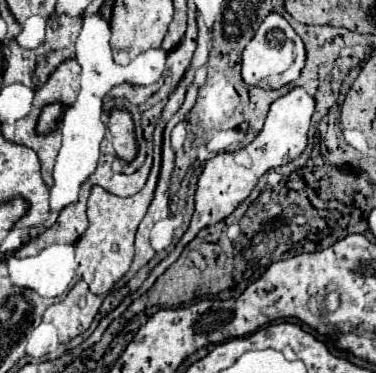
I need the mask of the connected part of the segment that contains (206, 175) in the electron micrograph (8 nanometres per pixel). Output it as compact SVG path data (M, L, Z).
M296 86L288 94L284 94L278 100L272 102L270 112L266 116L266 124L264 124L262 132L256 136L256 140L252 144L244 146L242 150L238 150L234 154L232 152L230 154L224 152L224 154L216 154L212 160L208 160L204 164L204 170L202 170L200 178L198 178L196 210L194 210L190 228L186 230L182 240L176 244L176 248L168 254L168 258L162 260L150 274L156 274L156 278L158 278L172 262L178 260L178 256L182 254L184 246L190 240L194 240L196 234L202 228L212 226L212 224L224 220L226 216L230 216L236 210L236 206L248 198L248 194L252 192L252 188L256 186L256 182L260 180L260 176L266 170L282 166L282 164L288 164L290 160L298 158L306 148L306 134L308 134L314 110L316 110L316 100L312 96L308 96L304 88Z

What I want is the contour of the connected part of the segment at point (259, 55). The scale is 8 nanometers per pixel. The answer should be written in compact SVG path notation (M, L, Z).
M270 12L242 52L242 78L250 86L260 86L266 90L282 88L300 76L304 60L306 52L300 36L294 32L294 28L282 14Z

